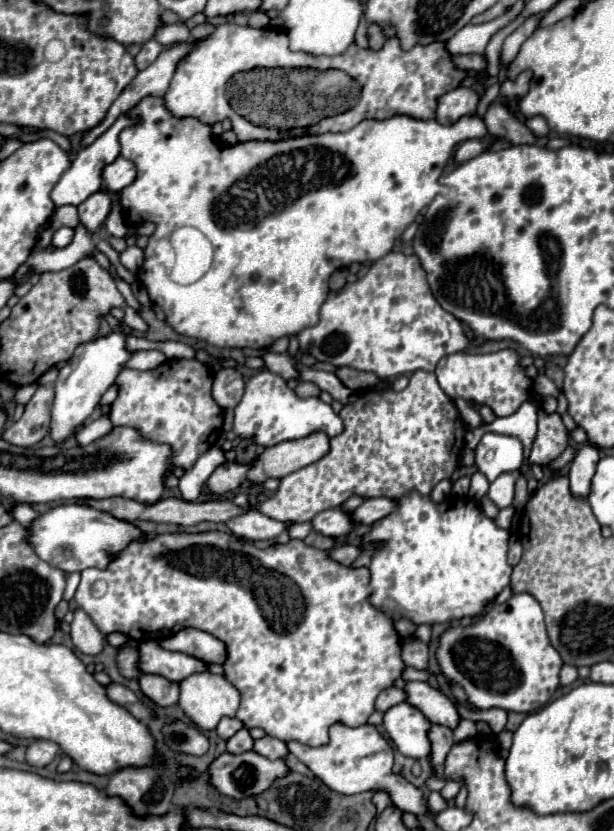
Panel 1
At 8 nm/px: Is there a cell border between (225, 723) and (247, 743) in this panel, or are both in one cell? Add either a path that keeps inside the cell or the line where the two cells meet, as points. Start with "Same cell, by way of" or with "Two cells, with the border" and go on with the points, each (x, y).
Two cells, with the border (227, 741), (230, 738), (232, 738), (232, 736), (234, 736), (234, 734), (236, 734), (238, 730), (241, 730), (245, 727)

